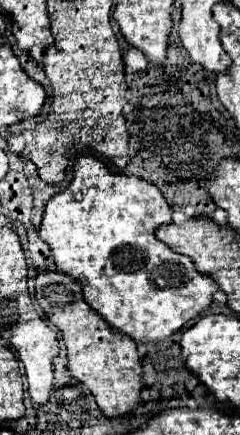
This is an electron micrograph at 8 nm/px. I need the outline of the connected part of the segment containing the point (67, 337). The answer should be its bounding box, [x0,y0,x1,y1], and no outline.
[34,272,142,416]

